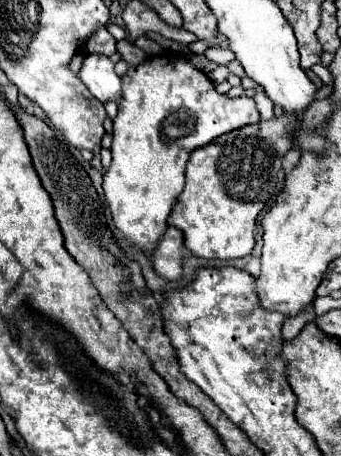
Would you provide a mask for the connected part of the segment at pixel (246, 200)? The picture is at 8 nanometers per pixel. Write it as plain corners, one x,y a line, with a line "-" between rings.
274,117
270,121
244,125
242,129
234,129
214,139
210,145
190,153
190,159
186,165
186,185
168,223
178,227
184,233
184,243
196,257
228,261
228,259
240,259
252,253
256,245
256,239
254,239
256,217
264,209
266,201
274,195
280,171
282,171
282,157
288,153
288,149
292,149
292,141
290,141
292,129
288,129
288,123
290,123
290,117

